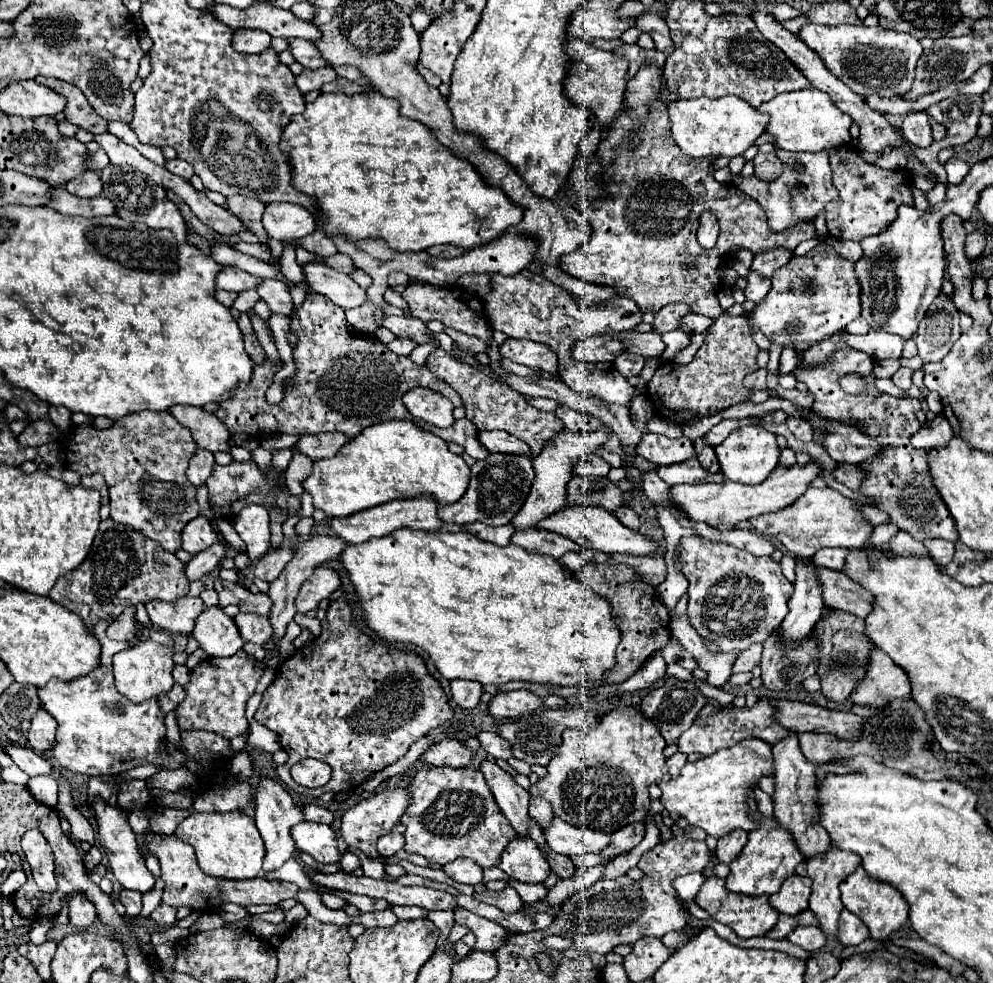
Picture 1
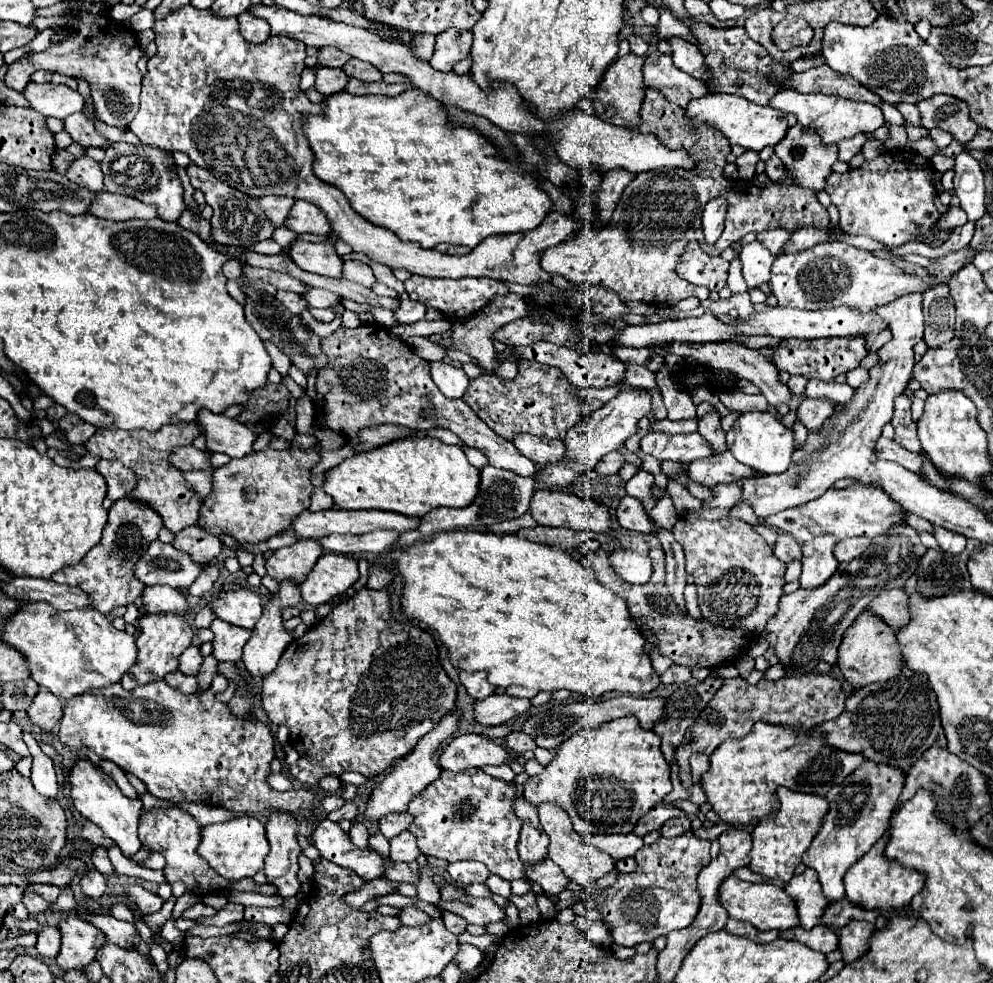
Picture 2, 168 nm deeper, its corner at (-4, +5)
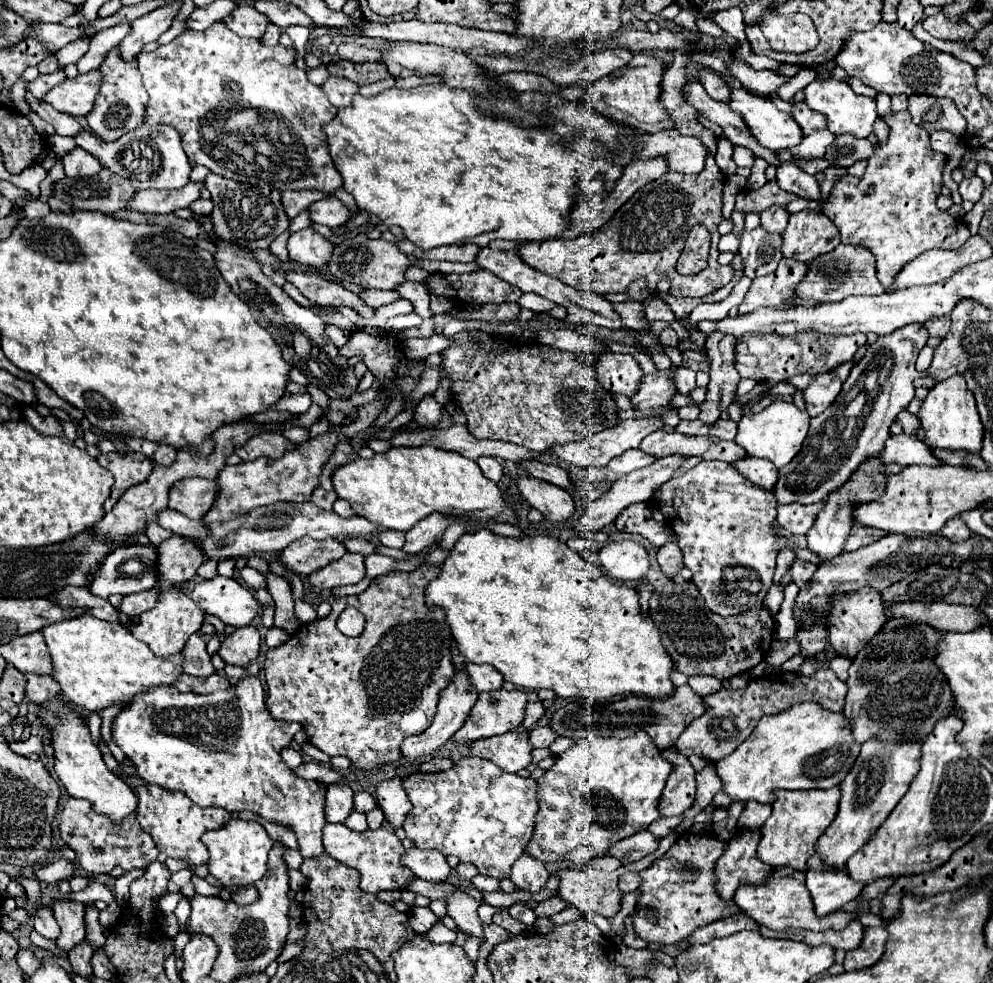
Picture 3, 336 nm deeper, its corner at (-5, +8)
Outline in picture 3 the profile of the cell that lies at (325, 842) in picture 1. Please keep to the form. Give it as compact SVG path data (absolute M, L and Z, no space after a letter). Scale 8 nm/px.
M384 819L384 823L380 825L380 829L372 831L366 829L364 833L356 833L352 829L348 829L344 823L328 823L324 827L324 849L330 857L338 859L340 863L354 867L360 873L360 889L366 893L380 893L380 891L402 891L404 887L408 887L416 875L412 873L412 869L408 869L402 863L402 855L404 855L404 847L402 841L398 839L398 835L394 833L394 827Z

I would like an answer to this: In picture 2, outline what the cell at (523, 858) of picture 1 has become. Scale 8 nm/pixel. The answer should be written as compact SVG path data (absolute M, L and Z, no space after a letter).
M549 858L543 860L543 864L535 864L535 868L525 866L525 878L539 884L547 894L553 894L553 896L557 896L569 884L569 880L567 880L567 876L563 876L561 868L551 864Z

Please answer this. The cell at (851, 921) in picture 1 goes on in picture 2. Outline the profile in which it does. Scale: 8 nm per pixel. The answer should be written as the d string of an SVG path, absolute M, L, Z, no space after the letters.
M863 920L847 922L847 926L843 926L839 932L839 950L843 952L843 960L853 962L861 954L865 954L871 934L873 934L873 924Z

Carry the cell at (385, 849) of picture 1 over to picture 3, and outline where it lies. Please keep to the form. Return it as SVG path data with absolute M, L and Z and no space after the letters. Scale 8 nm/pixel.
M414 847L408 849L402 859L404 865L410 867L420 879L430 883L444 883L452 873L450 865L446 863L446 857L440 851L422 851Z

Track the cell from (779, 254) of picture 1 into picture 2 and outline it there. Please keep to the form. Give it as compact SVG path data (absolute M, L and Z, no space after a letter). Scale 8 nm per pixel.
M775 228L775 230L767 230L767 232L761 232L757 234L757 240L773 254L773 256L779 256L783 254L783 248L789 240L789 232L785 228Z

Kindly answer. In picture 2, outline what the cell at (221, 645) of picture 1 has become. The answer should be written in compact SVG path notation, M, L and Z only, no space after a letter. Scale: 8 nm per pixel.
M215 618L211 624L215 634L213 638L213 656L219 662L239 662L243 656L243 646L251 638L251 630L227 624L225 620Z

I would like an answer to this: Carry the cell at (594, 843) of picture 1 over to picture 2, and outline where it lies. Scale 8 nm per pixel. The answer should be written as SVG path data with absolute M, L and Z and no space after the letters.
M603 834L603 836L581 836L585 842L595 848L607 852L615 860L635 856L635 852L643 846L643 840L635 834Z

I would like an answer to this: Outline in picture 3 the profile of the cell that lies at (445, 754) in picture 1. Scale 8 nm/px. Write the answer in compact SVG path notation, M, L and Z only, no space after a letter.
M508 731L498 737L474 741L470 745L470 755L484 757L508 773L518 773L532 763L532 749L528 731Z

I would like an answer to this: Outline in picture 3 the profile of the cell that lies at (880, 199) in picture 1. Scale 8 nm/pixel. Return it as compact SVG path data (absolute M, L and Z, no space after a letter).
M890 113L882 117L888 127L890 135L884 143L878 143L874 147L874 155L868 159L868 167L862 179L856 179L852 175L846 175L836 181L828 201L822 205L822 213L830 217L830 221L838 227L842 235L842 243L846 245L860 245L872 251L876 257L876 277L884 287L890 287L896 279L896 273L900 269L930 249L960 249L960 245L966 243L970 237L970 231L964 223L958 223L952 219L946 211L940 211L936 207L936 199L940 195L942 187L942 169L946 165L946 157L942 153L936 153L928 145L928 131L920 129L920 125L914 125L910 119L910 113Z

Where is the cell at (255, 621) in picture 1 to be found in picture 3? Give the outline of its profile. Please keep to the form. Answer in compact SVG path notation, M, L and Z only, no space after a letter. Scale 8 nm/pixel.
M220 575L196 583L190 597L204 613L218 617L232 627L250 625L260 611L260 603L250 589Z

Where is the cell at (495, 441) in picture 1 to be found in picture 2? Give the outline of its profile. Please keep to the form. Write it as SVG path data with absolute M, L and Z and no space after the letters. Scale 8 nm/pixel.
M527 434L515 436L513 444L515 444L515 448L519 448L519 452L523 452L523 456L527 456L529 460L533 460L539 466L561 460L563 452L565 452L565 446L561 440L549 440L549 438L527 436Z

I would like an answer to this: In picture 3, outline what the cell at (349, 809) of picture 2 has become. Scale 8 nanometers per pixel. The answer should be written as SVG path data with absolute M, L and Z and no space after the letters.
M360 791L360 793L356 793L356 795L354 795L354 807L356 807L356 809L360 809L362 813L368 813L368 811L376 809L376 799L374 799L370 793Z

